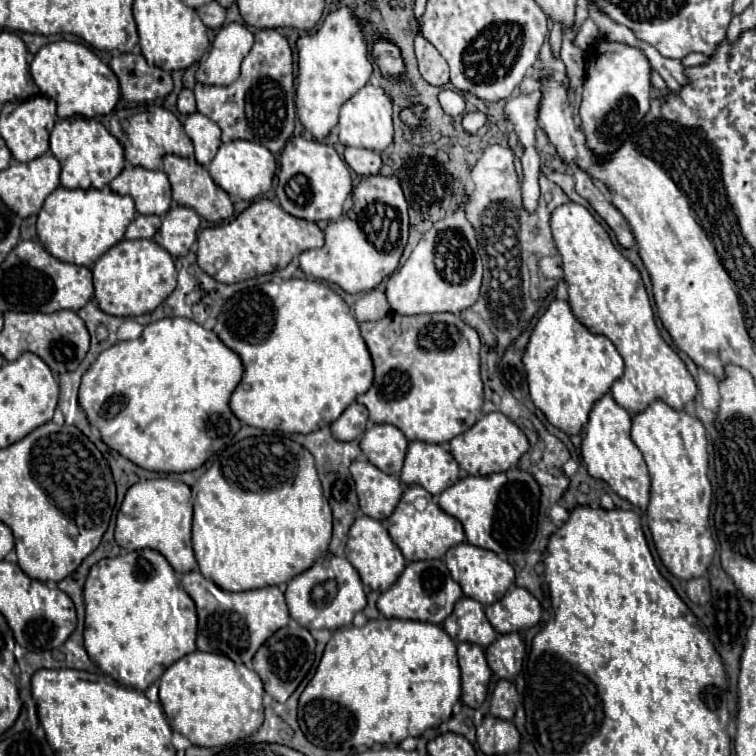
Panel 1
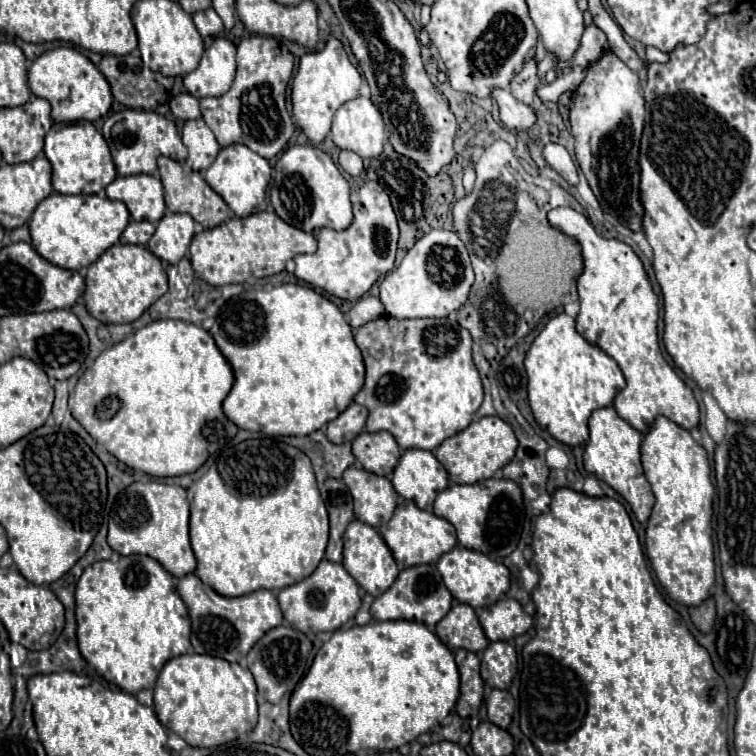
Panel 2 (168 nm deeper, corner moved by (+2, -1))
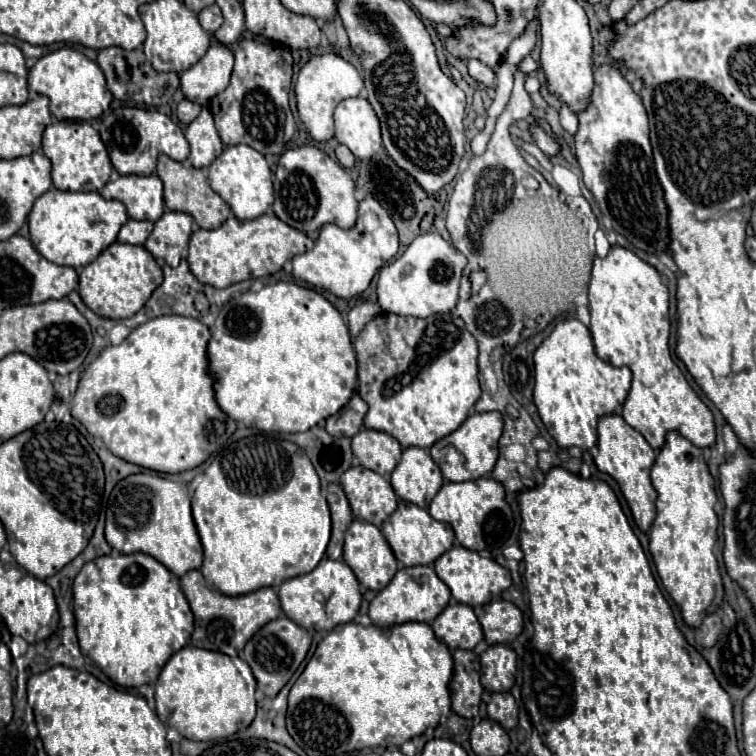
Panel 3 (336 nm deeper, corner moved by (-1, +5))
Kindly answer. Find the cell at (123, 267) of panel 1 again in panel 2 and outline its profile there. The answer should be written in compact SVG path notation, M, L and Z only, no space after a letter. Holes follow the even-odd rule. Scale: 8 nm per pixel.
M114 244L86 270L84 304L92 316L104 324L124 324L138 320L162 294L168 292L168 274L162 260L146 246Z

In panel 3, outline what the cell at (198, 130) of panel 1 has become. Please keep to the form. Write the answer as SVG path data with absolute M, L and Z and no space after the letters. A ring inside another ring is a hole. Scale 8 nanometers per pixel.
M207 108L201 110L199 118L195 118L185 132L185 138L191 146L191 154L189 154L189 162L193 168L207 168L221 152L223 152L223 144L221 138L215 130L211 112Z

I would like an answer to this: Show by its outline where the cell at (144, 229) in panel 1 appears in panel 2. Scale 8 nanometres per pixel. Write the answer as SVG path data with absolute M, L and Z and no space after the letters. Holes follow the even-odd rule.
M130 220L130 224L126 226L126 230L120 236L120 242L122 244L140 244L140 246L144 246L152 238L154 230L156 230L156 226L148 220L142 220L142 222Z

